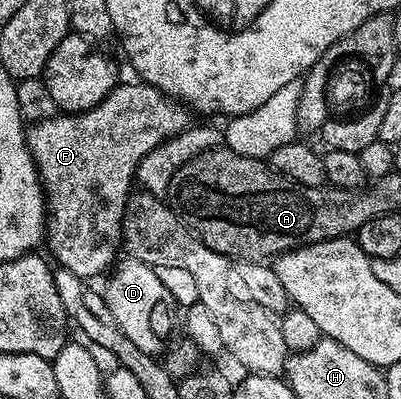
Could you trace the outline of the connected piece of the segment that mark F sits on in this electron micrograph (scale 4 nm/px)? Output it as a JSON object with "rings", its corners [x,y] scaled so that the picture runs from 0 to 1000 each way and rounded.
{"rings":[[[292,211],[289,221],[274,228],[274,238],[264,238],[264,248],[254,248],[254,258],[244,258],[214,278],[204,278],[202,283],[152,281],[147,288],[115,298],[112,303],[72,311],[65,323],[70,336],[70,376],[80,383],[90,426],[100,434],[100,451],[110,466],[110,491],[115,496],[115,614],[130,622],[130,634],[140,642],[142,654],[137,662],[147,672],[170,674],[202,699],[239,694],[249,682],[257,687],[292,652],[294,637],[289,637],[289,624],[294,634],[304,614],[309,539],[319,521],[319,496],[334,474],[329,454],[334,464],[334,446],[342,441],[359,391],[369,383],[382,383],[406,353],[419,353],[426,343],[454,331],[454,326],[471,321],[474,313],[474,301],[469,303],[469,291],[474,291],[471,276],[451,256],[441,253],[439,246],[419,243],[411,233],[401,233],[397,223],[387,223],[382,213],[337,211]]]}

